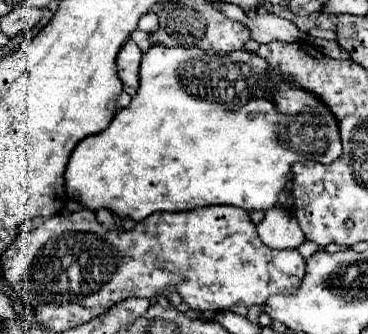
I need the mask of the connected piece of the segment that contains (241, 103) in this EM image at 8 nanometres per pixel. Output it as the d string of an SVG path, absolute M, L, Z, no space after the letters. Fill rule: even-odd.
M150 47L148 53L144 53L142 57L142 65L140 65L140 87L138 93L132 97L130 105L120 109L110 127L104 129L98 135L90 135L86 139L82 139L74 153L70 155L68 167L66 167L66 193L68 199L78 201L84 209L88 211L98 211L98 209L108 209L114 215L118 215L120 219L134 219L134 221L144 221L148 215L152 213L162 213L162 211L188 211L188 209L198 209L198 207L208 207L208 205L234 205L234 207L242 207L246 211L268 211L270 207L276 205L278 201L278 193L286 187L286 183L290 181L290 167L296 161L302 159L310 159L316 163L332 163L340 157L342 153L342 145L340 145L340 133L338 133L338 123L334 119L334 115L308 91L302 91L294 85L282 85L280 81L276 81L274 77L268 75L268 63L258 57L252 55L248 51L232 51L232 53L214 53L214 51L202 51L202 49L184 49L184 47Z

